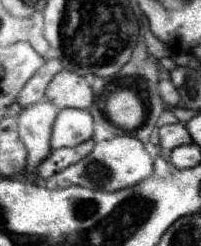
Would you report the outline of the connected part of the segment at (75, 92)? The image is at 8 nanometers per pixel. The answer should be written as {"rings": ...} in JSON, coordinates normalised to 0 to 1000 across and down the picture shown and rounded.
{"rings":[[[303,285],[224,374],[284,439],[403,439],[433,447],[463,423],[463,366],[433,325],[373,293]]]}

